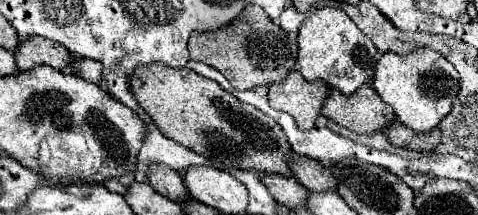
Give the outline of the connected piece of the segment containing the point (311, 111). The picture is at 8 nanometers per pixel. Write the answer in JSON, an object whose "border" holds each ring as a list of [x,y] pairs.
{"border":[[[290,71],[282,83],[270,85],[268,101],[274,109],[294,117],[300,129],[312,129],[320,115],[330,87],[322,81],[306,81],[298,71]]]}

